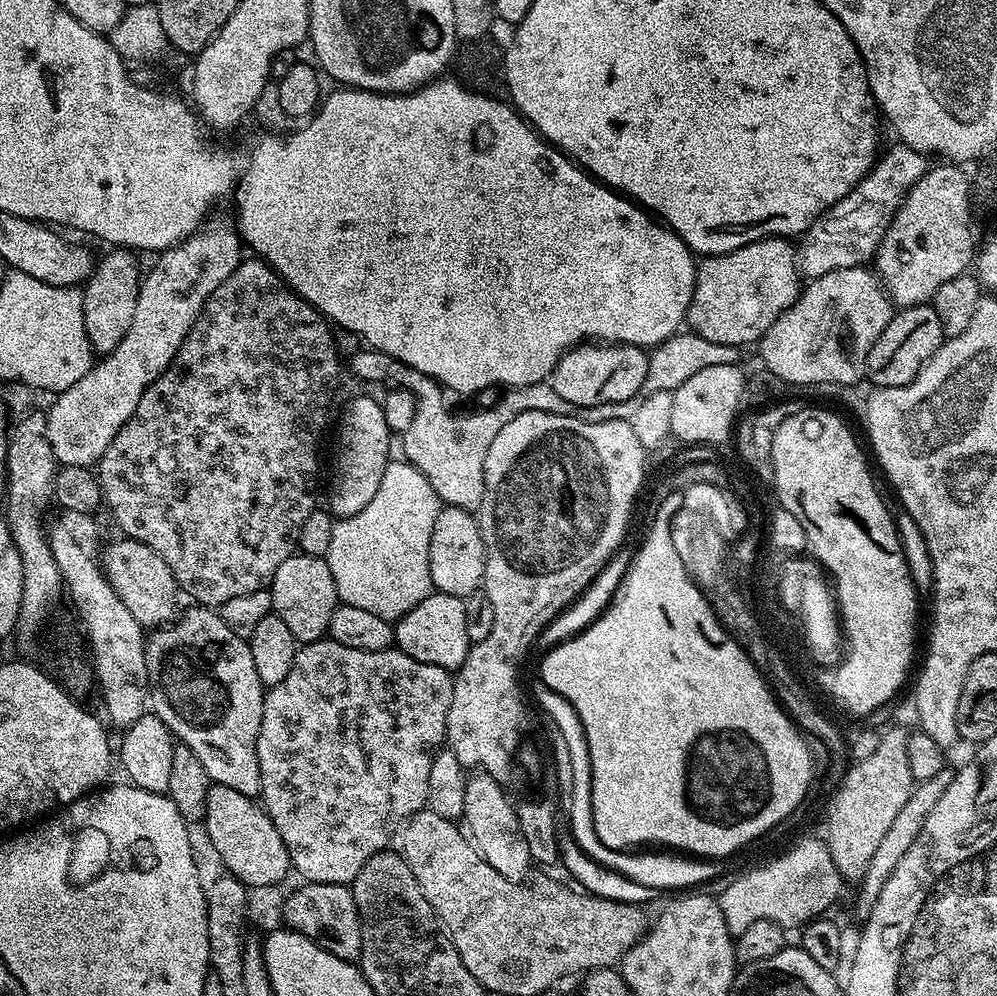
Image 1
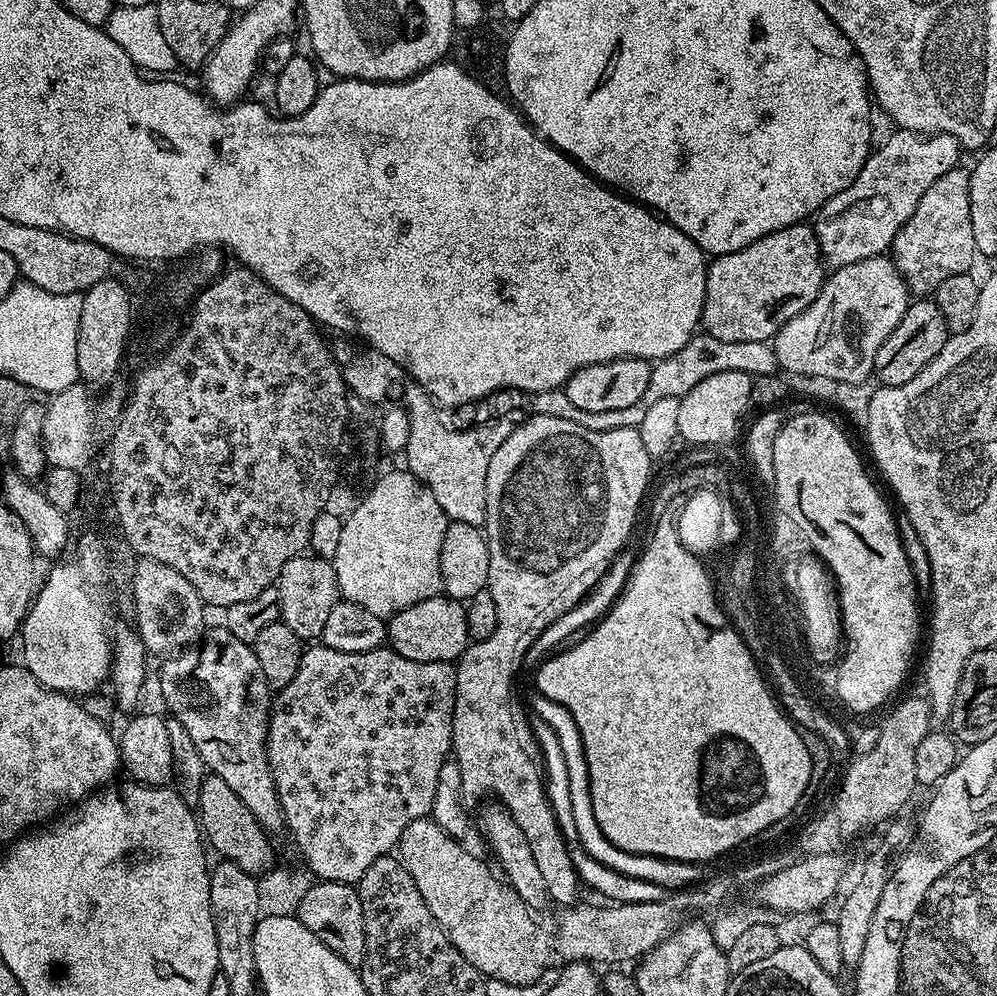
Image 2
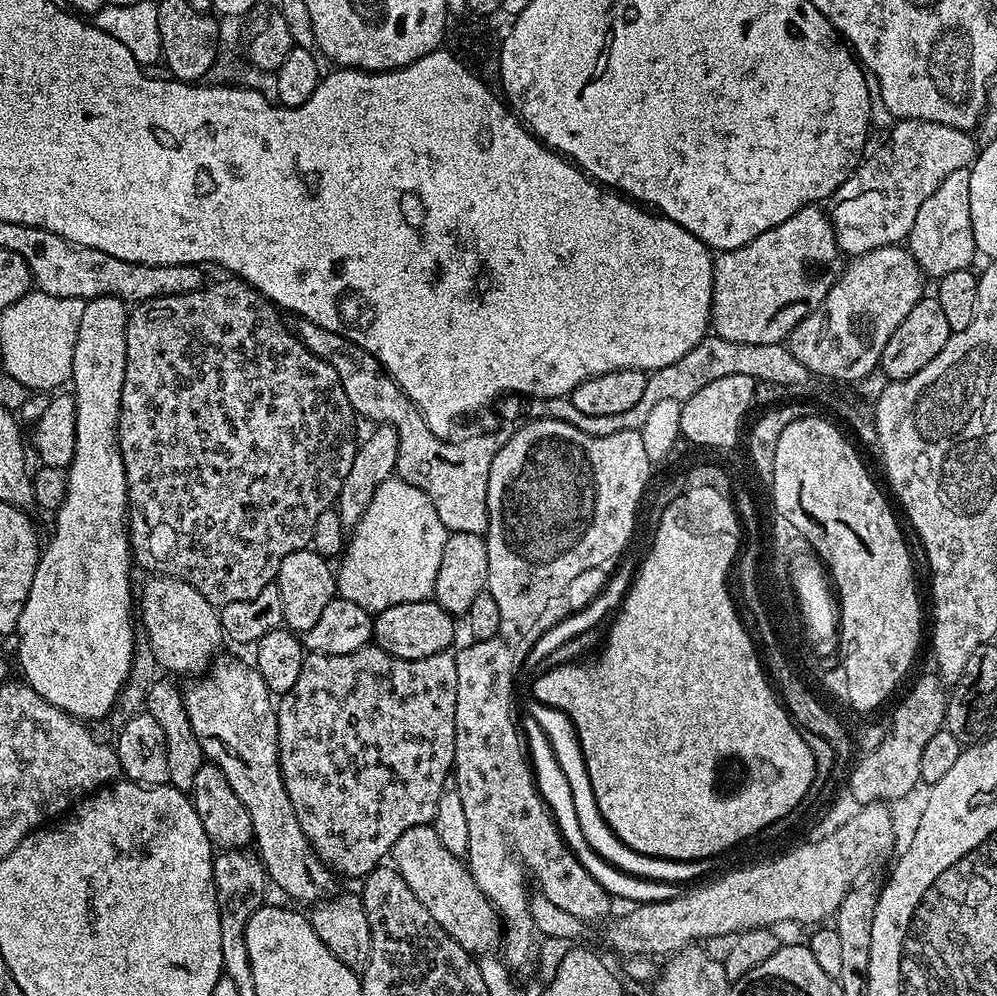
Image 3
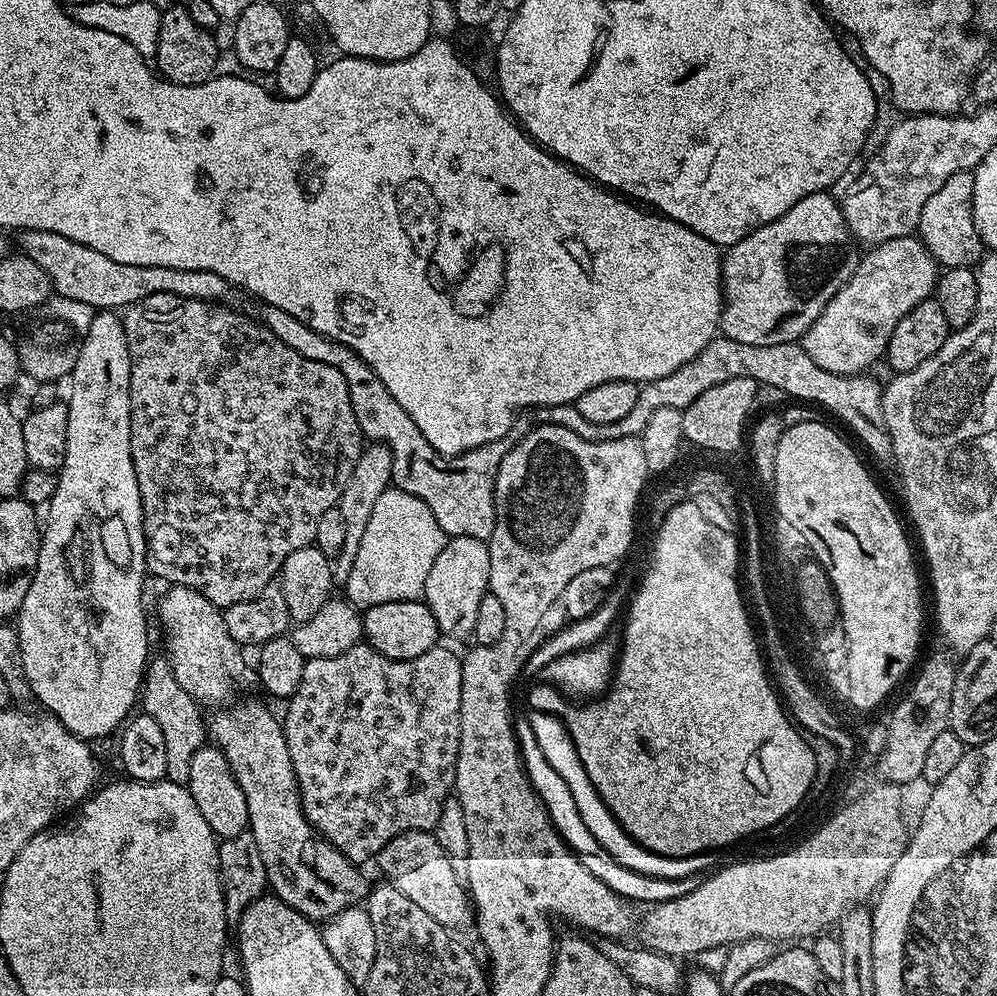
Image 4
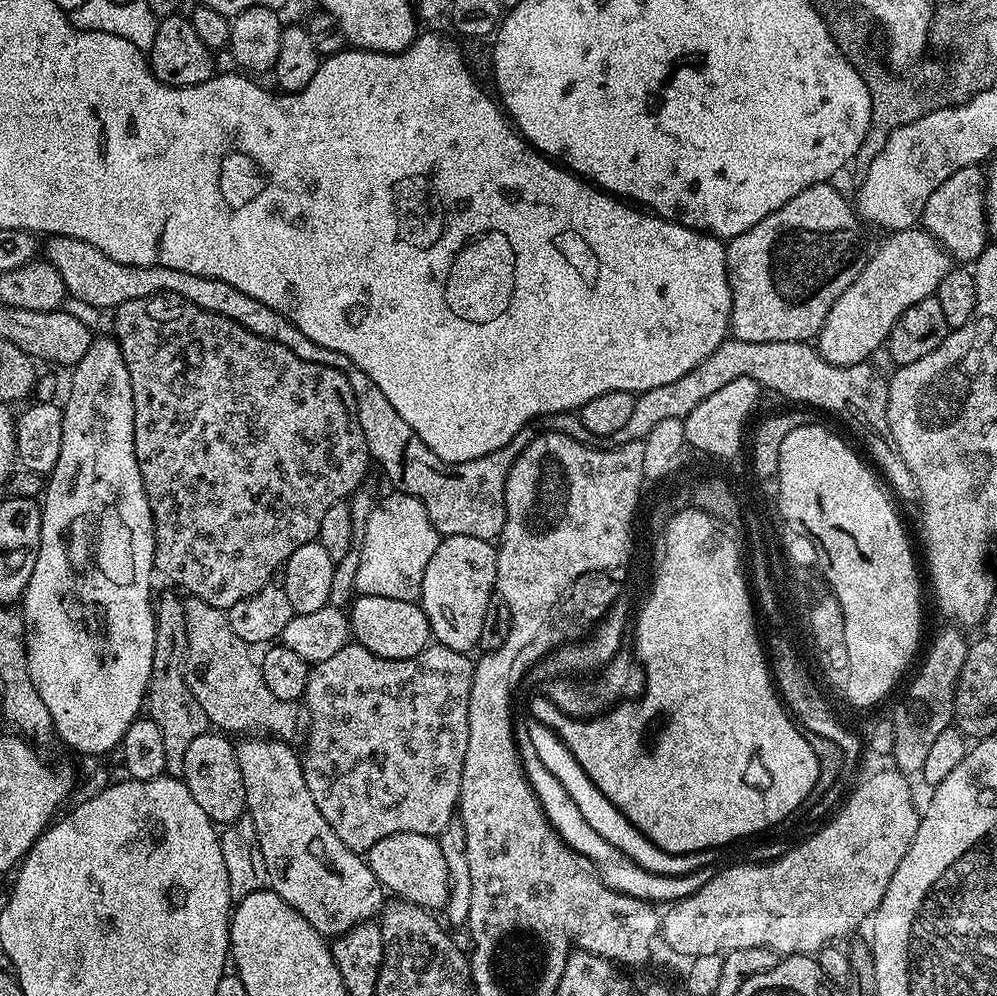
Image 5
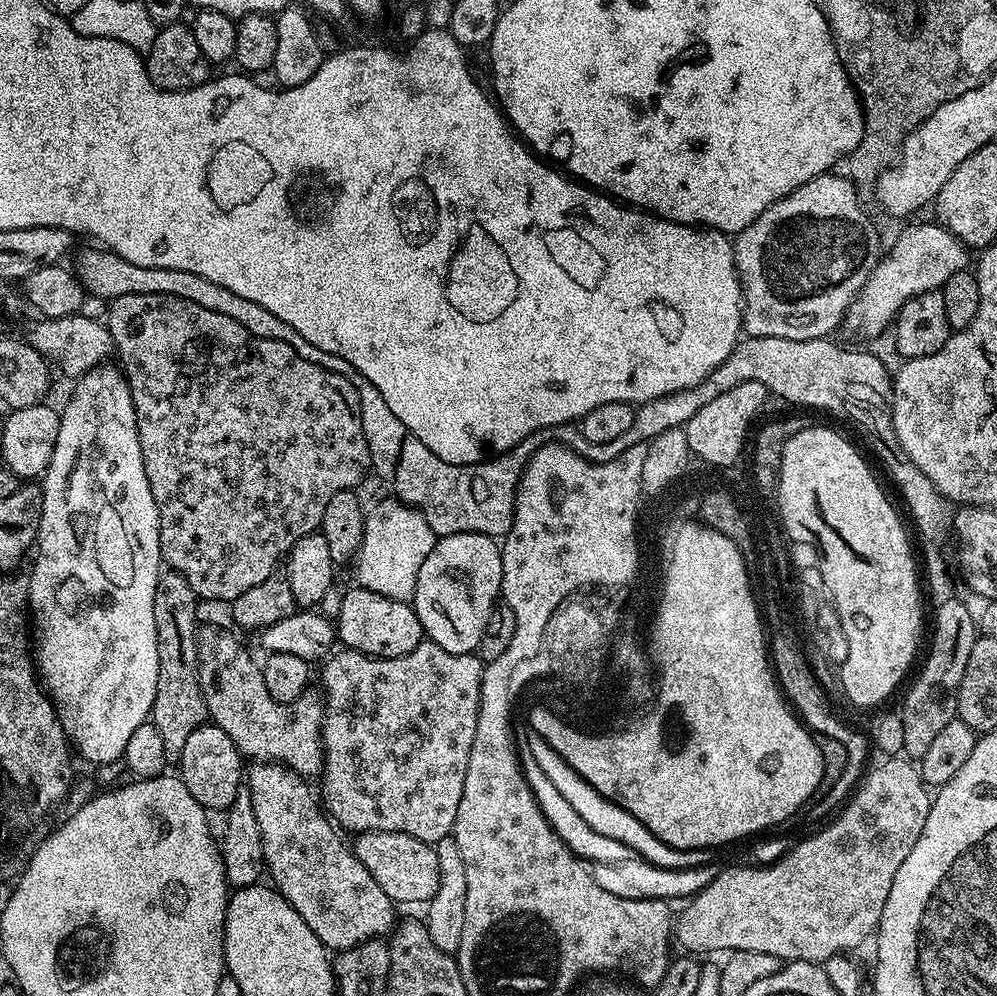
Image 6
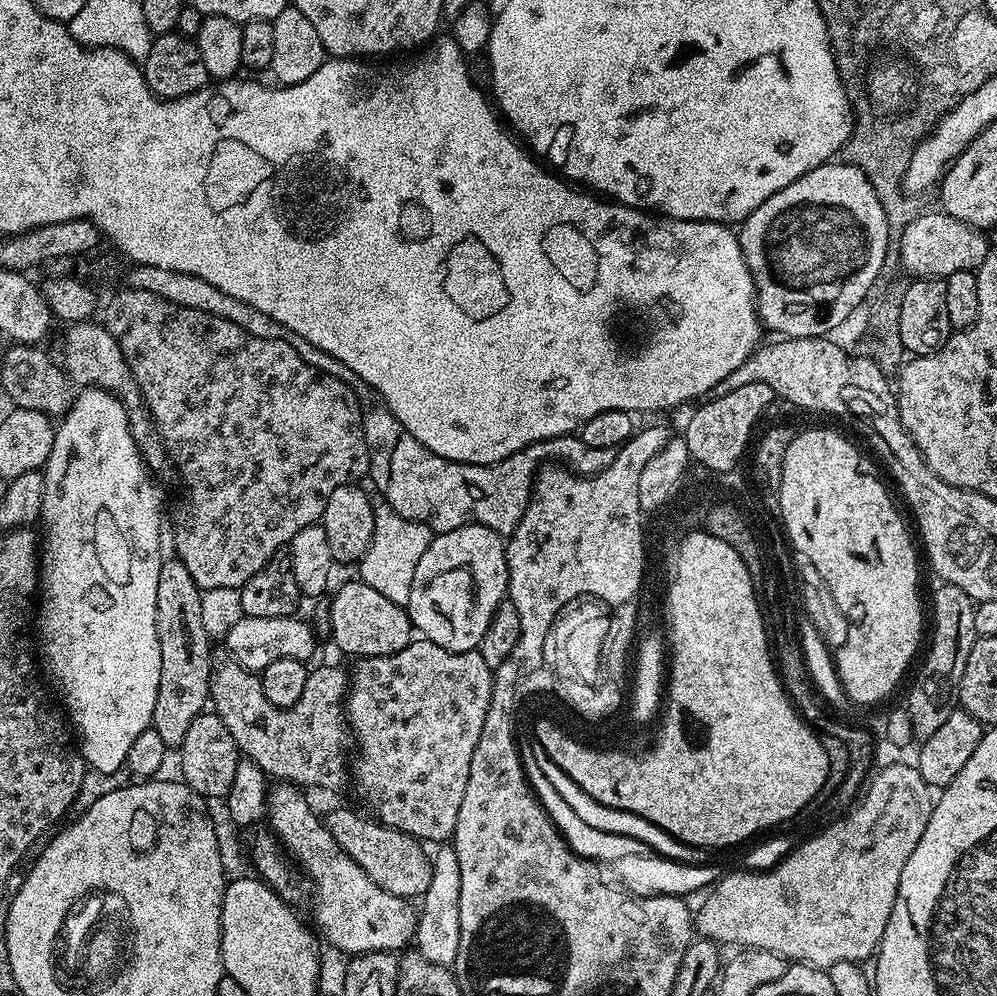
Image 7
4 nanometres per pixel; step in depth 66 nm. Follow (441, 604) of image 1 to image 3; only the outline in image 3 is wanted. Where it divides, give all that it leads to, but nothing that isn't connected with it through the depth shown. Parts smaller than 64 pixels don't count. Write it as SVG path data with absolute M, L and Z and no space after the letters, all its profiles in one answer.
M429 598L422 602L402 602L402 606L390 606L375 613L372 622L372 639L375 647L403 660L430 658L439 652L449 651L456 636L456 624L452 613Z

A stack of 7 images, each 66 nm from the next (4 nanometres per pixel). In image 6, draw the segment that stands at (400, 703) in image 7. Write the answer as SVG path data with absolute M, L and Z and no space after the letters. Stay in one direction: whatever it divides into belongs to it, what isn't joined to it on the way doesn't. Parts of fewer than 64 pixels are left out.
M431 642L418 645L414 650L410 650L410 654L402 654L398 658L389 660L378 660L351 650L338 652L329 655L323 661L324 673L320 676L321 682L324 683L324 688L322 687L324 725L320 735L324 740L324 767L322 769L324 800L322 796L322 804L327 815L345 833L346 831L352 832L351 834L366 831L401 832L410 834L427 844L436 845L442 838L453 835L456 826L458 802L462 802L462 786L466 786L466 762L470 762L470 746L474 746L474 730L478 727L478 702L485 661L481 660L479 655L470 652L450 654L442 650L442 646Z

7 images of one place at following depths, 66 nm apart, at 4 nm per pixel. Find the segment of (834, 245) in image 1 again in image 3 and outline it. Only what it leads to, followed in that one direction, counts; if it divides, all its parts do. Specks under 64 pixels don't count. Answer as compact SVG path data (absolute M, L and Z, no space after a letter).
M902 120L893 125L892 137L861 163L834 197L837 204L830 208L830 219L836 245L845 257L861 256L891 244L903 245L922 202L954 170L971 168L976 158L976 141L963 128L925 120Z

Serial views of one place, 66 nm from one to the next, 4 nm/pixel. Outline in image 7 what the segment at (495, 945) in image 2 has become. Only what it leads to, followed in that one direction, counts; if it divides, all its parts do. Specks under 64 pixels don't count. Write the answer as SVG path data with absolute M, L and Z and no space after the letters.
M336 808L328 818L326 816L326 825L343 852L354 858L354 862L358 862L358 866L362 866L362 870L366 870L366 874L370 874L370 878L374 878L380 888L405 898L423 896L426 886L430 886L432 873L429 853L424 853L425 845L410 834L399 832L396 828L388 828L365 816L359 816L348 808Z

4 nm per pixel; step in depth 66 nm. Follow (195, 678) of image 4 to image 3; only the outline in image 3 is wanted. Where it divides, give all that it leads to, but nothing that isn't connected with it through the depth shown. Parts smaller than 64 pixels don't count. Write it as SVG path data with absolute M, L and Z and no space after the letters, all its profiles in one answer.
M157 575L145 586L141 596L139 593L138 620L143 635L144 632L148 635L153 658L166 671L177 672L180 676L191 677L207 672L221 651L220 643L226 640L217 605L198 594L194 586L175 580L172 576Z

